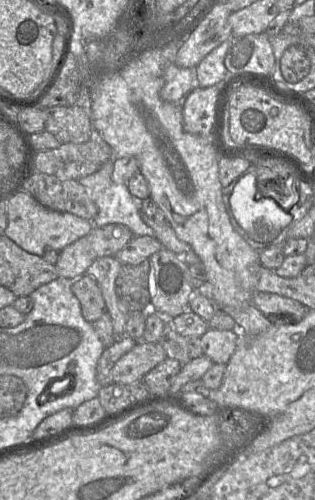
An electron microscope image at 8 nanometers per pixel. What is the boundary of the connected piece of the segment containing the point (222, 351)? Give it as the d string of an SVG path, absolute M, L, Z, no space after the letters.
M208 329L201 336L203 354L215 364L227 364L237 346L237 330Z

